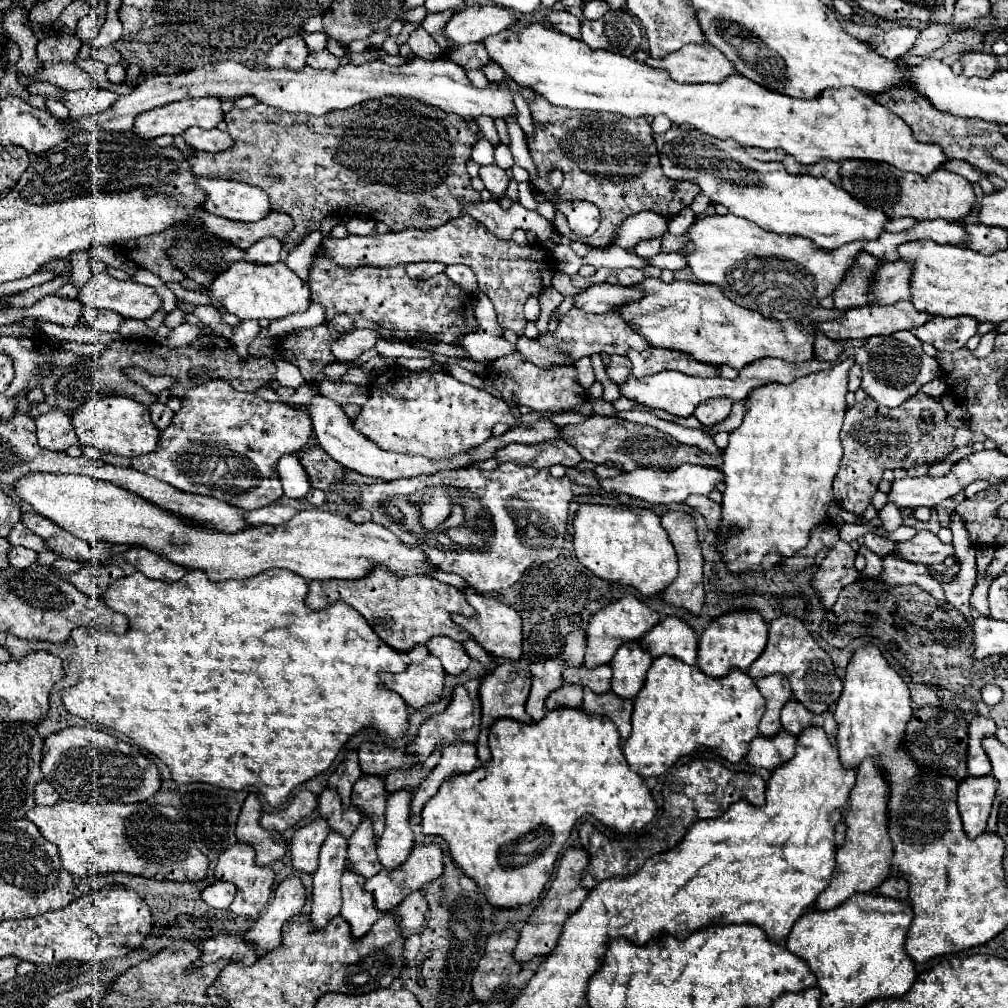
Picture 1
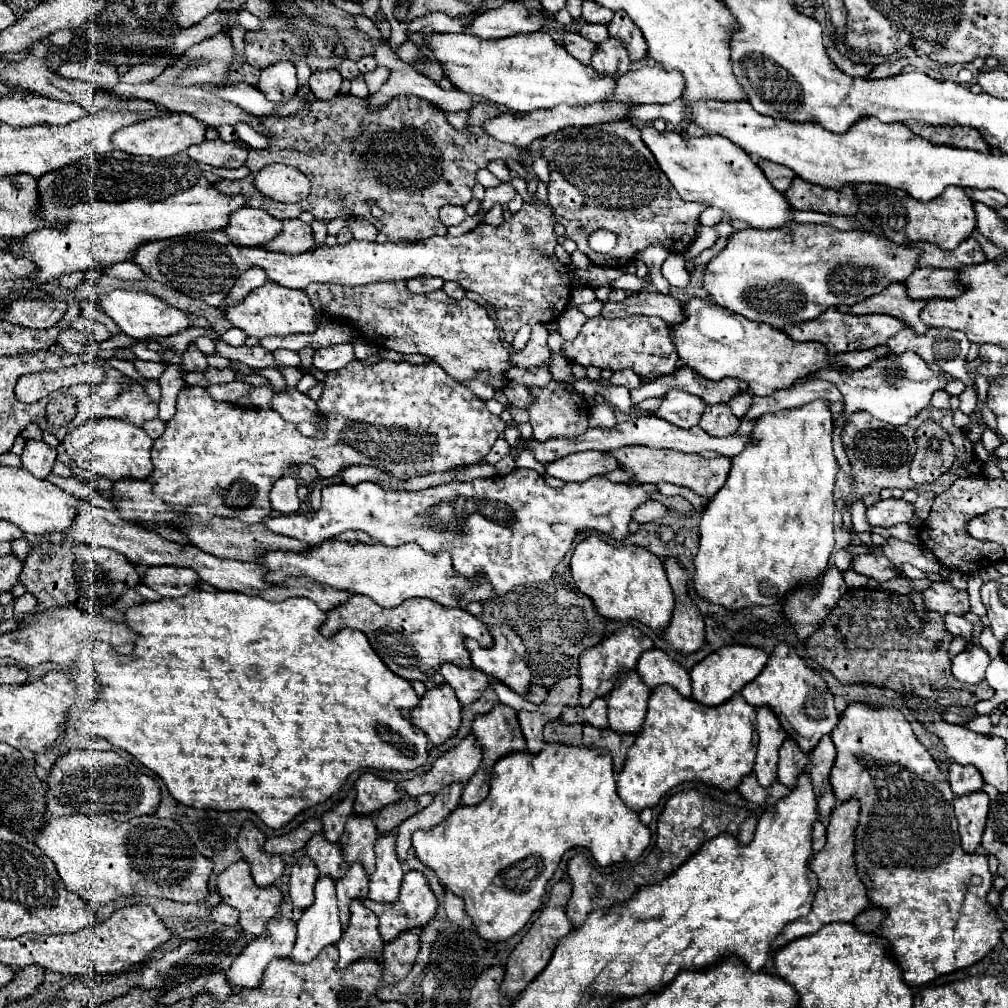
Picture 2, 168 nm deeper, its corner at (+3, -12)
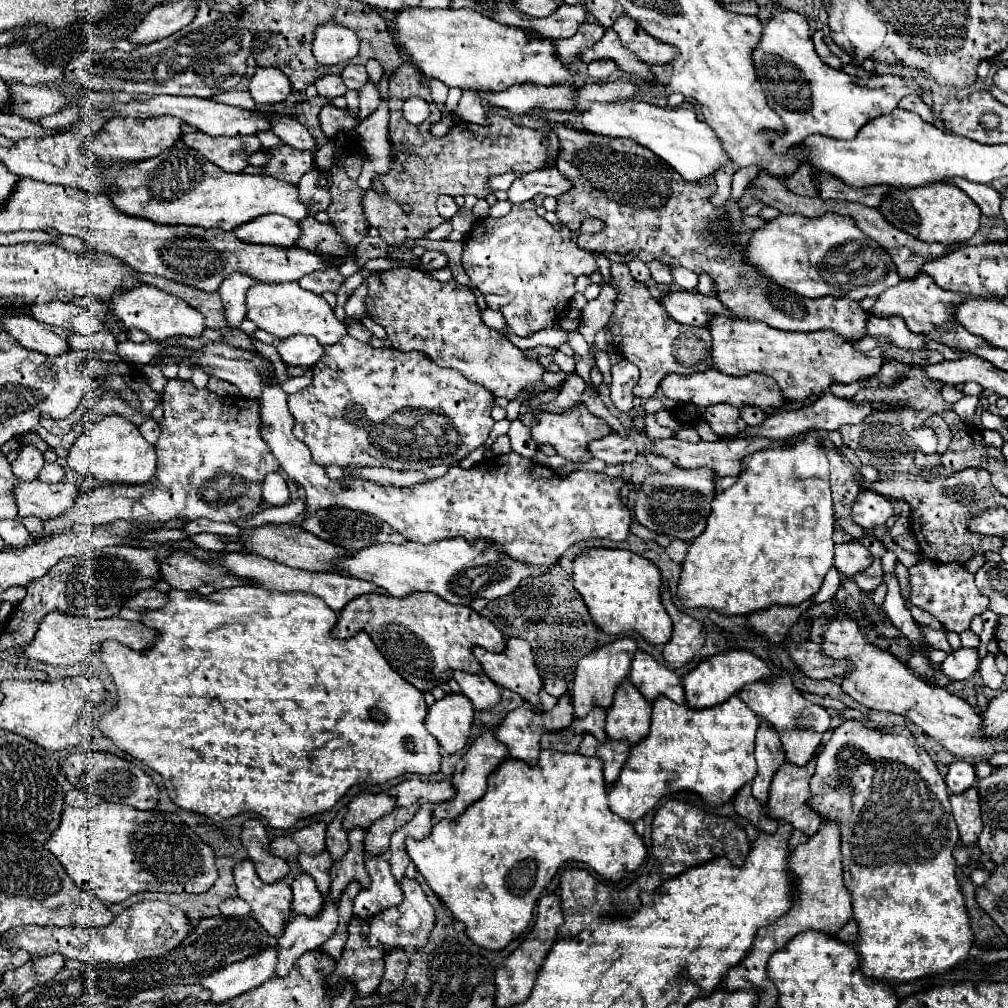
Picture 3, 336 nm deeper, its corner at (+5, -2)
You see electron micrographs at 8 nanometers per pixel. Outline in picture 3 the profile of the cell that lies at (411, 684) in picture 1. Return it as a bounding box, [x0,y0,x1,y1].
[425,694,473,754]

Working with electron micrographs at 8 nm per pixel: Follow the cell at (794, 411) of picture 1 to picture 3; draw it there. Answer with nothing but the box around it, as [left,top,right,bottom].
[677,430,833,616]

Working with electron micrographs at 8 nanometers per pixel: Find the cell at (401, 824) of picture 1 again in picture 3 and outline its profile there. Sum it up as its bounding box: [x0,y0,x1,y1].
[353,854,403,920]

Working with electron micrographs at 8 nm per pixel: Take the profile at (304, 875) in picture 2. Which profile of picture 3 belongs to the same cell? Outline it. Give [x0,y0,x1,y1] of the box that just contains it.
[293,874,321,916]

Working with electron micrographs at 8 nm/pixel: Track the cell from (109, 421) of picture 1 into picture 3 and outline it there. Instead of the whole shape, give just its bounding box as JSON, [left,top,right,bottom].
[67,414,155,484]

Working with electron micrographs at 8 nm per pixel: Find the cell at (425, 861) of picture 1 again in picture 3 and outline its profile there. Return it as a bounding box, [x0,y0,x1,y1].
[369,876,435,950]

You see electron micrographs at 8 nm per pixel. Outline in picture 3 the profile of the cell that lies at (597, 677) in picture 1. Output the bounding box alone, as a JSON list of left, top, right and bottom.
[571,706,607,742]

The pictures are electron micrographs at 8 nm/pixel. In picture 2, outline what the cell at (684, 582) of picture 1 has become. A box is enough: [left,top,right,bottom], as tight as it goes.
[663,560,705,654]

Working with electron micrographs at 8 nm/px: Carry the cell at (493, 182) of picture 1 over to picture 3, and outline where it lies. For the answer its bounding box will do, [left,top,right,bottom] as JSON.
[507,166,571,204]

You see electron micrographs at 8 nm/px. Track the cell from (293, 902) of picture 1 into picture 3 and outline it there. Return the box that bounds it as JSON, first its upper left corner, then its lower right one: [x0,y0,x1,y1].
[201,944,279,1004]

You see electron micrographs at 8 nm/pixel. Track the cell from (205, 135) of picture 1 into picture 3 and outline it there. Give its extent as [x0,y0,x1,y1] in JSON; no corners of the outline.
[181,132,261,172]

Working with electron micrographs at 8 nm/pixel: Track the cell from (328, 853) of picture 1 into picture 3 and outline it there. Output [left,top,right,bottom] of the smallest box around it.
[275,894,337,976]

